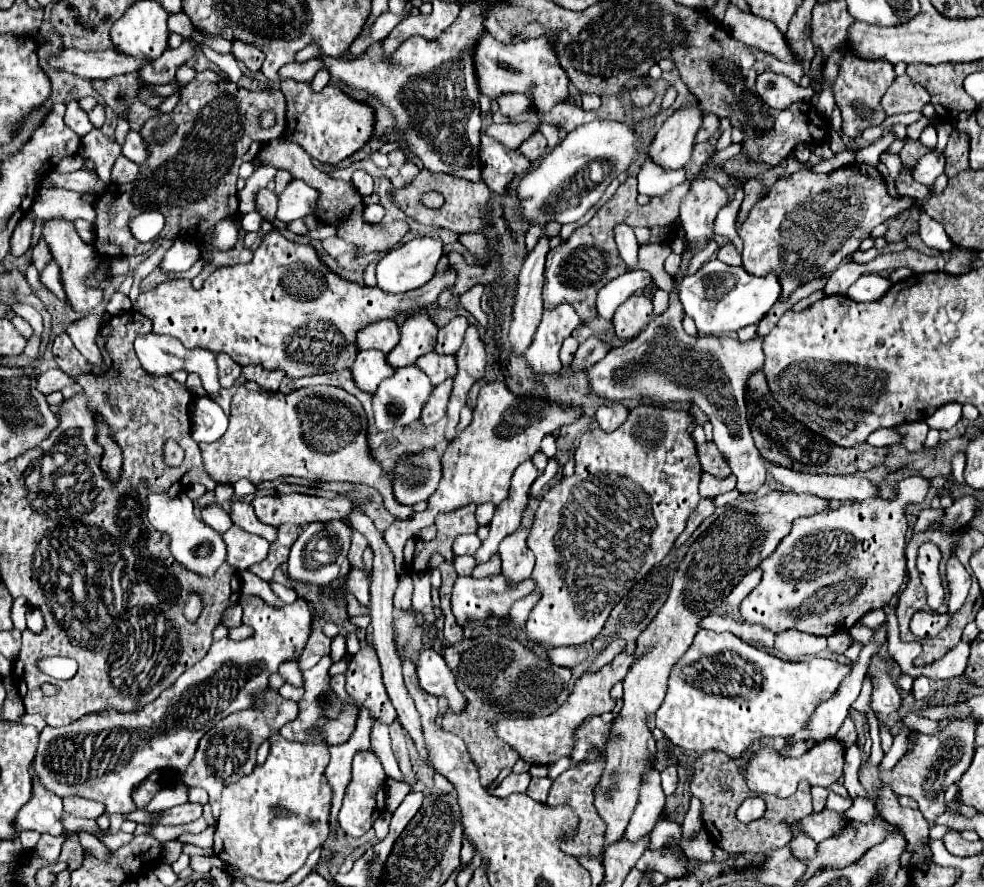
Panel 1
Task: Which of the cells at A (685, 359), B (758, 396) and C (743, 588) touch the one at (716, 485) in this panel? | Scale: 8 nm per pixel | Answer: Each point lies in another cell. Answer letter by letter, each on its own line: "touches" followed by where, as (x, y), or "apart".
A: touches (736, 480)
B: apart
C: apart

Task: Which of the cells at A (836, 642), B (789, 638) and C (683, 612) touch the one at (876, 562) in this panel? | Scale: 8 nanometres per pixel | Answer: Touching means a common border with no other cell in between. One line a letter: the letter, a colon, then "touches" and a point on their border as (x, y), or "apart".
A: touches (835, 632)
B: touches (800, 631)
C: touches (790, 532)

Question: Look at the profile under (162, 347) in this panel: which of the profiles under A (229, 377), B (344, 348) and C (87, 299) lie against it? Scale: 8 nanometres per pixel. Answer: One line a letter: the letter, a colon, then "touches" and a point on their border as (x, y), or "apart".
A: touches (217, 372)
B: touches (182, 343)
C: apart

